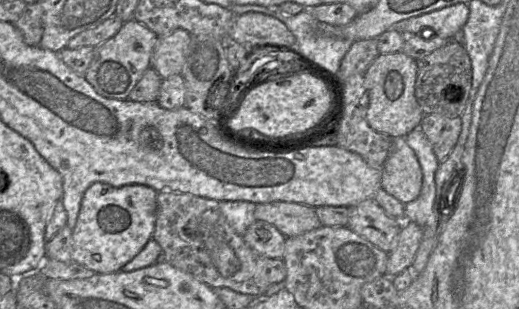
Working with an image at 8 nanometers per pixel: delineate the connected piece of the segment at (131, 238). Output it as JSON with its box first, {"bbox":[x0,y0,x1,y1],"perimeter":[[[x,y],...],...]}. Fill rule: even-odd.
{"bbox":[72,182,158,274],"perimeter":[[[96,182],[84,193],[75,227],[72,229],[73,263],[96,274],[121,270],[152,238],[156,226],[158,192],[145,185],[112,187]]]}

